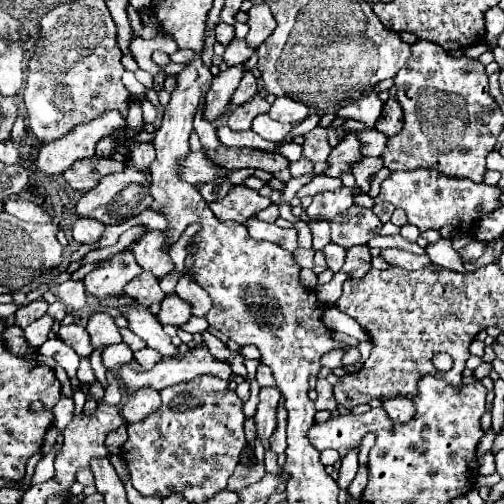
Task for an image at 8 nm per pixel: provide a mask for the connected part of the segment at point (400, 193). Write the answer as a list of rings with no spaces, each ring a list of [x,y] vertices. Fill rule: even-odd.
[[[417,168],[405,172],[393,172],[381,184],[381,192],[375,198],[377,202],[387,200],[395,208],[403,208],[411,224],[415,224],[421,232],[433,228],[439,230],[445,224],[459,228],[463,234],[473,234],[475,222],[481,220],[485,214],[491,214],[495,208],[501,206],[501,188],[489,186],[485,182],[471,182],[469,178],[451,178],[441,174],[439,170]],[[409,208],[409,210],[407,210]]]

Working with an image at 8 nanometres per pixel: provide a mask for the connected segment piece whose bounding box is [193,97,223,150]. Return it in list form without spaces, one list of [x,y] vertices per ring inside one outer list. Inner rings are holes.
[[[205,97],[201,98],[199,114],[197,114],[193,120],[193,128],[194,131],[199,134],[199,140],[201,140],[201,144],[203,144],[205,150],[217,150],[217,148],[221,148],[223,144],[221,144],[221,140],[219,140],[219,136],[217,136],[217,128],[215,128],[211,122],[205,122],[205,118],[203,118],[204,106]]]

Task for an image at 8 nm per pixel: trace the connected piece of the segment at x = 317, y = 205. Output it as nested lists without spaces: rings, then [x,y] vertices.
[[[341,186],[337,190],[321,192],[321,194],[313,196],[313,202],[305,212],[307,212],[309,218],[323,218],[323,220],[331,222],[335,216],[345,212],[351,204],[353,204],[351,188]]]

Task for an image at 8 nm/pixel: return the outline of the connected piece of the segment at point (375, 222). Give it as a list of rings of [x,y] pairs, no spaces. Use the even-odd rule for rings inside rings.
[[[351,206],[331,222],[331,242],[349,250],[353,246],[367,244],[381,232],[381,226],[381,220],[369,208]]]

